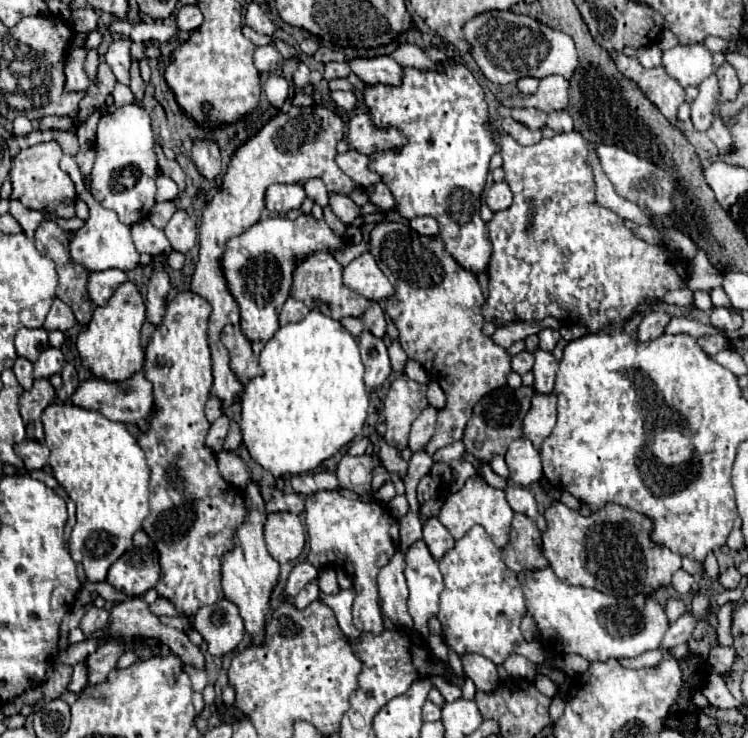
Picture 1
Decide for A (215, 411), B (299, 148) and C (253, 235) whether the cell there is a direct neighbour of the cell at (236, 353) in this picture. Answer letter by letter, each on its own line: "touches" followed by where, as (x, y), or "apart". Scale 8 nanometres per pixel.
A: apart
B: touches (228, 352)
C: touches (244, 333)

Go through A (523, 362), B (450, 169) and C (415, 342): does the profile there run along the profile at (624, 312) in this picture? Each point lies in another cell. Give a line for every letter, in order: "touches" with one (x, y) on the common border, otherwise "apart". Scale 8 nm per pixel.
A: apart
B: touches (492, 246)
C: touches (482, 310)

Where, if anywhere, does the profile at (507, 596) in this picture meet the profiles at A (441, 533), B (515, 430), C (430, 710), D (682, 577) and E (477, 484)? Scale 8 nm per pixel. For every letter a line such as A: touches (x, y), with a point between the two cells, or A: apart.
A: touches (447, 551)
B: apart
C: apart
D: apart
E: touches (484, 531)

